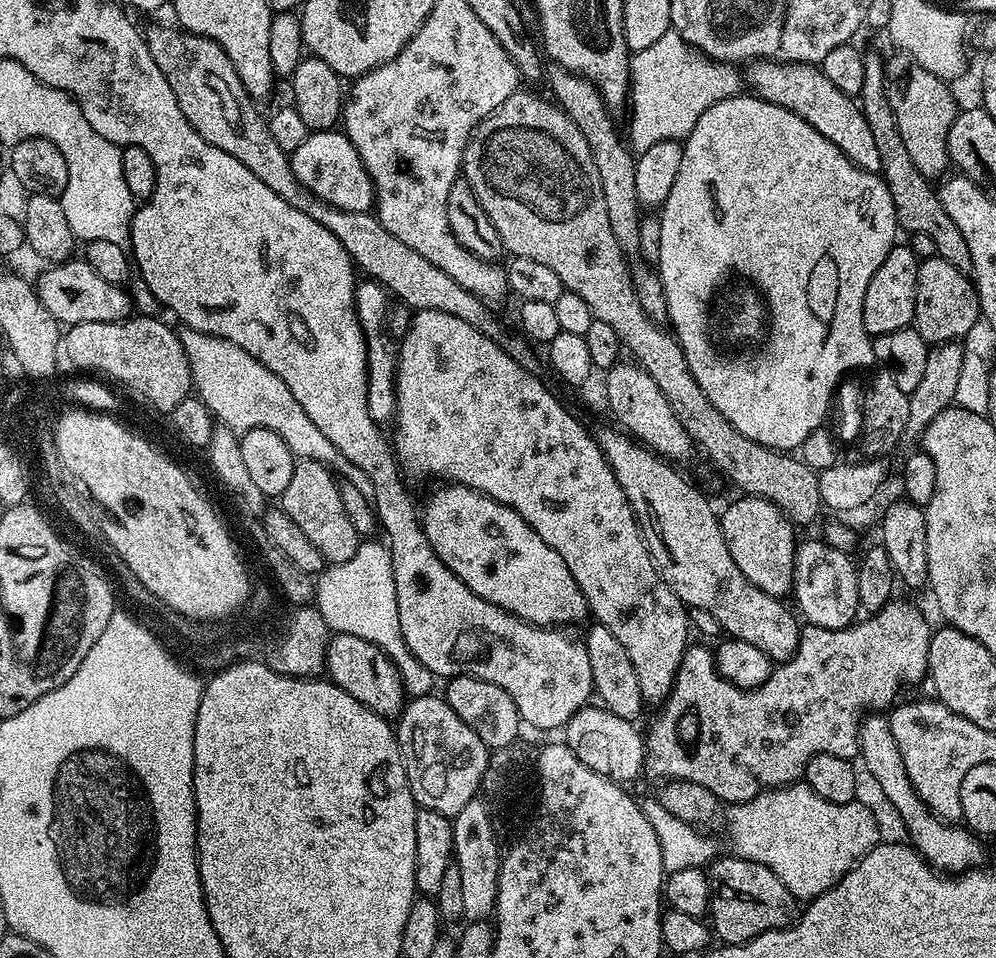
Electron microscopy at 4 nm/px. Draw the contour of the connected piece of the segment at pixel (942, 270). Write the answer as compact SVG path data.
M938 255L930 257L929 260L920 260L912 324L918 334L922 334L925 342L933 346L963 341L963 336L975 326L976 320L980 319L980 299L969 273L958 270L958 266L950 266L950 262Z

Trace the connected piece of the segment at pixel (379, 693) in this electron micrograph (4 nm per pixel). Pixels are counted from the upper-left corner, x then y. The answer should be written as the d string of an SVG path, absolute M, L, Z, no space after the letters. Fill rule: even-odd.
M335 633L328 641L324 665L327 679L346 690L346 694L374 710L379 716L396 718L404 711L406 693L396 663L381 648L366 642L366 638L354 638L354 634Z

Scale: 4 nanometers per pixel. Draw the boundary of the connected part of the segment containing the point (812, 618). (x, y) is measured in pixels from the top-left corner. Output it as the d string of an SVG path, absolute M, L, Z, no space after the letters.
M823 538L808 540L796 549L794 574L792 575L792 592L796 596L795 607L800 607L799 615L805 621L819 628L849 627L860 612L858 602L858 578L856 577L855 559L847 552L830 546Z

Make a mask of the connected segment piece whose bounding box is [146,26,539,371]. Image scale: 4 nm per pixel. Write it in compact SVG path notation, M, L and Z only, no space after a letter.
M179 26L171 27L147 29L148 49L154 62L158 62L158 70L162 70L166 82L170 82L170 90L174 90L174 98L178 98L178 106L182 114L186 114L186 122L190 122L190 126L194 126L194 130L198 130L198 134L210 142L210 146L218 146L218 150L226 150L230 158L238 158L238 162L242 162L250 174L262 178L262 182L266 182L266 186L270 186L278 198L290 202L294 210L302 210L302 214L310 214L314 222L326 226L326 230L330 230L330 234L342 242L353 265L365 277L383 284L395 299L397 296L416 312L438 310L439 313L462 318L480 333L486 334L500 349L506 350L524 369L539 369L538 360L532 352L534 350L523 335L508 332L481 297L466 291L432 262L426 262L418 250L410 250L406 242L394 238L390 230L381 226L375 214L371 211L338 210L338 206L330 206L306 190L306 186L302 186L294 174L289 153L284 152L278 142L274 142L269 121L260 117L256 109L259 107L242 86L234 70L234 62L226 58L226 50L222 50L220 43L210 36L186 32Z

